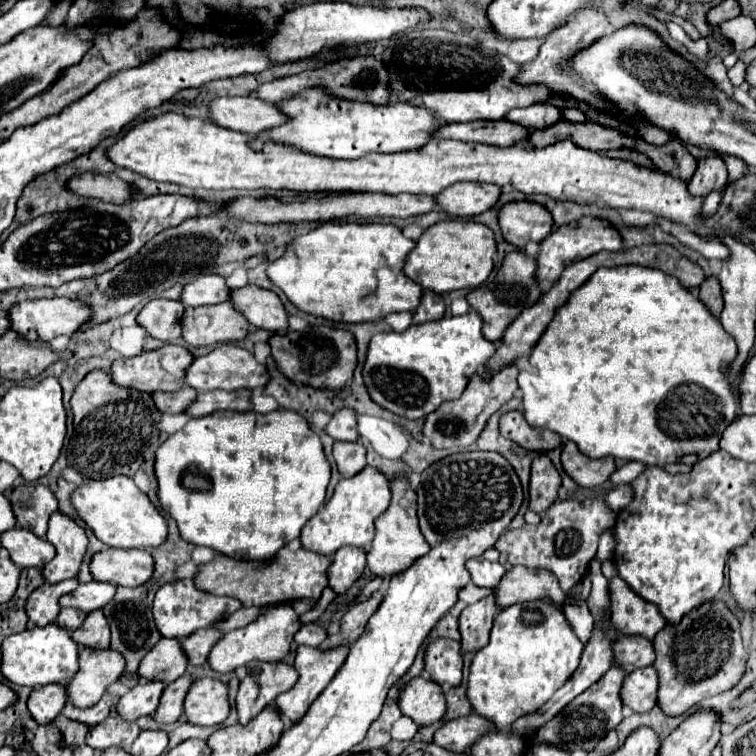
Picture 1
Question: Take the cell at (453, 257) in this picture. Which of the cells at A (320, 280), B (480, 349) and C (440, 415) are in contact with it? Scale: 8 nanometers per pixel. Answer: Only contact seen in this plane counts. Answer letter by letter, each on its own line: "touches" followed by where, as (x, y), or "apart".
A: touches (406, 274)
B: apart
C: apart

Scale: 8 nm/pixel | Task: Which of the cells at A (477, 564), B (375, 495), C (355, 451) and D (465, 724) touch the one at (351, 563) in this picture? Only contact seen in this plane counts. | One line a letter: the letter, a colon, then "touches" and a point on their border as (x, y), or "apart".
A: apart
B: touches (345, 547)
C: apart
D: apart

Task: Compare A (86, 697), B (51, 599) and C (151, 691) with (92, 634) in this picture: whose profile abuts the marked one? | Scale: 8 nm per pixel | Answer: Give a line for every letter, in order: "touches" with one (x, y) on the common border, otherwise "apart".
A: touches (94, 648)
B: apart
C: apart

